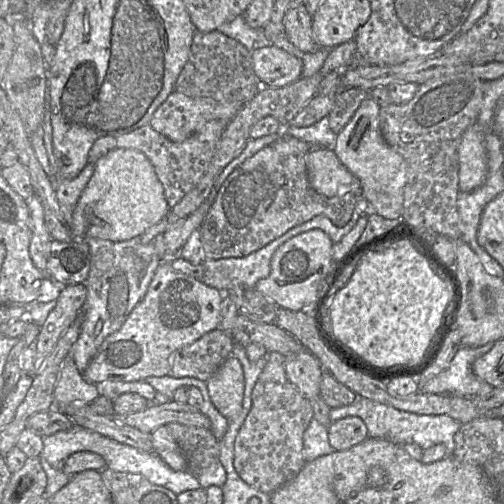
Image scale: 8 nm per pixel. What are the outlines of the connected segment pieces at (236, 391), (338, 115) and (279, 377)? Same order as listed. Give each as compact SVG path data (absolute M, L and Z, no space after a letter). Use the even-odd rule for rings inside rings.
M230 355L207 381L214 405L227 419L232 419L242 409L245 390L243 372L240 361Z
M340 89L336 94L334 107L328 115L330 129L339 134L368 96L369 92L363 89Z
M267 352L267 364L252 392L252 407L235 440L235 470L246 483L267 494L272 494L303 468L306 463L303 434L313 418L310 400L289 380L285 364L285 356Z

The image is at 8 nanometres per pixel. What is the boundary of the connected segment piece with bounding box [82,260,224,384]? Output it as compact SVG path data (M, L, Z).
M161 260L145 296L134 307L122 327L103 341L97 354L82 373L84 378L98 384L103 381L136 381L170 374L172 357L178 350L193 343L205 333L219 328L223 297L224 293L220 290L176 271L171 266L171 261Z

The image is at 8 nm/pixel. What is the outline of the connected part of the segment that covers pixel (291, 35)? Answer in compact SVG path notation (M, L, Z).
M305 5L289 10L284 18L287 39L302 53L311 53L319 48L313 35L312 18Z

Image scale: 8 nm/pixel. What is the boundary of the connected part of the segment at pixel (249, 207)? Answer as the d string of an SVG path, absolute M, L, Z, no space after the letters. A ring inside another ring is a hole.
M286 133L283 137L247 158L226 177L199 227L206 258L221 259L247 256L282 236L289 229L318 215L325 215L338 227L349 222L356 203L363 195L360 183L346 186L341 196L328 198L317 193L309 182L305 162L305 157L310 150L311 146L308 143Z

